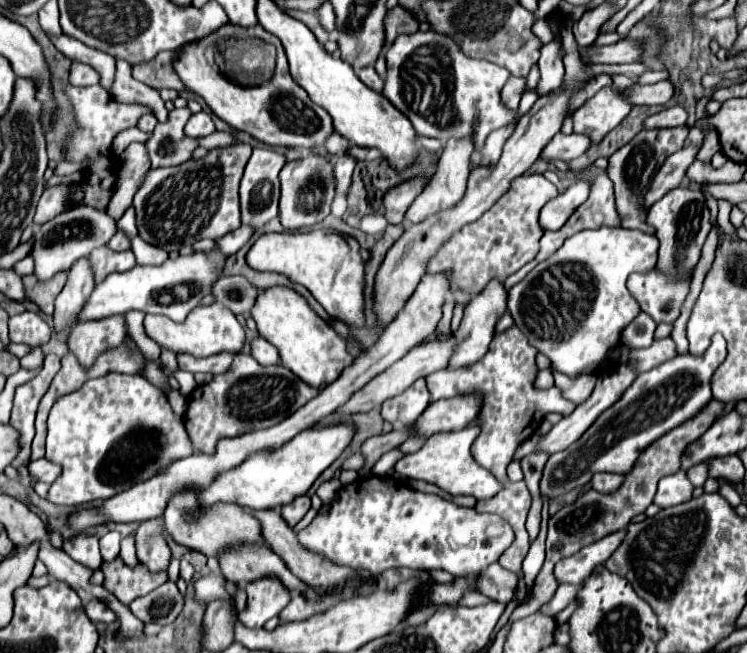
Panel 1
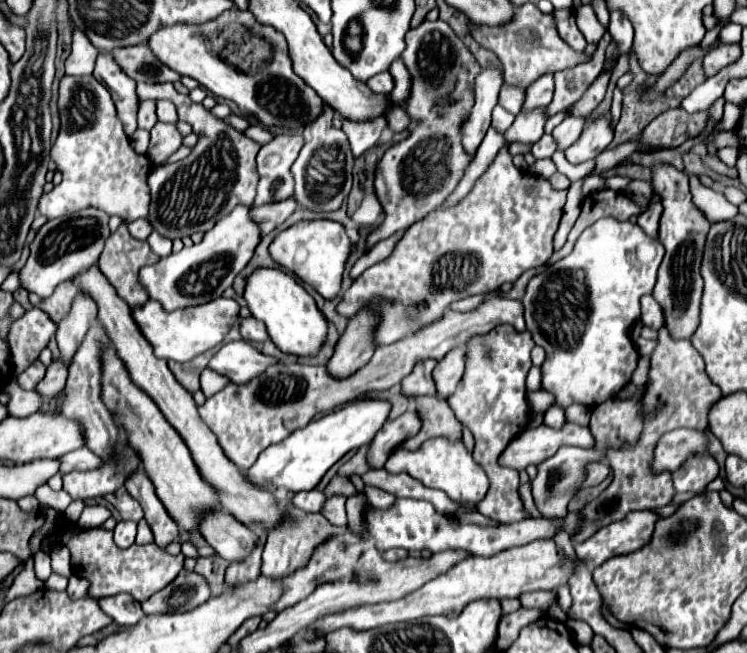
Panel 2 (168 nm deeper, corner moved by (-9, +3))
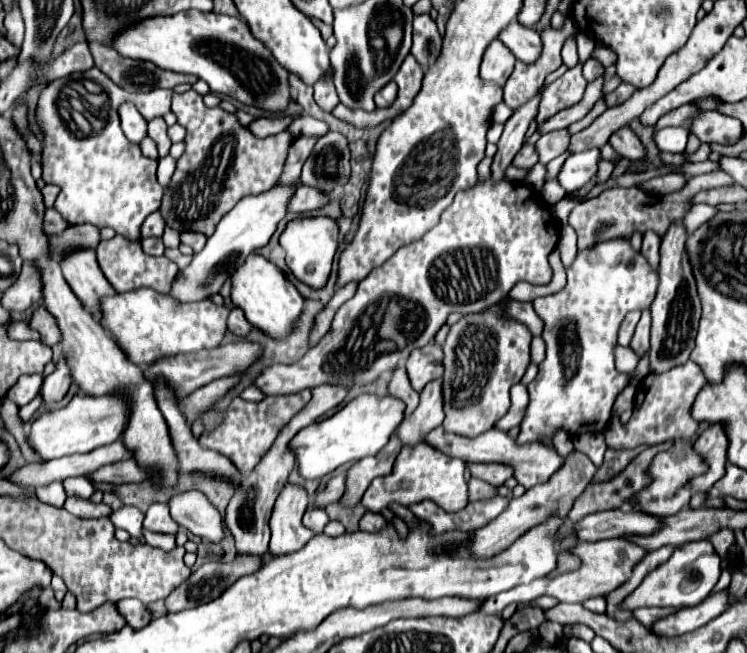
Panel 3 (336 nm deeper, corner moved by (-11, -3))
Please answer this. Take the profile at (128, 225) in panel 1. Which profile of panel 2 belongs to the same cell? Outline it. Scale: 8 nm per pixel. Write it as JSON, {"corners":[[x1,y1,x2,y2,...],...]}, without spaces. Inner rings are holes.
{"corners":[[63,76,59,82,57,108,59,108,61,128,51,148,51,160,57,164,57,170,63,174,63,180,49,194,41,196,39,212,49,220,65,216,69,212,79,212,81,208,101,208,109,216,121,216,121,220,127,224,137,218,147,218,149,200,151,200,147,176,151,172,151,164,147,156,141,156,135,150,131,150,129,138,123,132,123,124,117,118,107,88,95,76]]}

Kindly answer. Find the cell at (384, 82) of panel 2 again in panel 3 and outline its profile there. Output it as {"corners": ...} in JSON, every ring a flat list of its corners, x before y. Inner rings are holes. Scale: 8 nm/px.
{"corners":[[389,82,375,94,375,104,377,104,377,108,387,108,393,104,395,98,397,98,397,86,395,86,395,82]]}

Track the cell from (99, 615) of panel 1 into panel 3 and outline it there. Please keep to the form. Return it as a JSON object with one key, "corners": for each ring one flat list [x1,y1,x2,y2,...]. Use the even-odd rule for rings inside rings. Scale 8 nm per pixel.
{"corners":[[123,600,117,604,117,610,133,630,141,630,143,626,147,626,151,622,151,614,149,614,147,606,143,606,141,602]]}

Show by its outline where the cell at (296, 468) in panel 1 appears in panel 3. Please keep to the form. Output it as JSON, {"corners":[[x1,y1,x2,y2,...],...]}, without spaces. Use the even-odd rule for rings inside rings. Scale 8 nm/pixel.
{"corners":[[361,394,353,398,349,404,345,404,331,418,313,422,311,426,303,428,299,434,295,434,295,438,289,444,289,448,295,454,299,474,305,480,323,478,325,474,331,474,345,462,357,462,365,456,377,454,389,442,391,434,403,420,403,410,403,402,399,402,393,396,379,398,373,394]]}

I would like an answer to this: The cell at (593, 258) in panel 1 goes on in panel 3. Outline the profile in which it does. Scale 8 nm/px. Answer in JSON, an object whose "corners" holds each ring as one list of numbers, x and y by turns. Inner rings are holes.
{"corners":[[611,238,605,242,597,242,585,250,579,250,573,264,567,268,567,284,555,294,541,296,533,300,533,308,537,316,543,320,543,340,547,346,547,356,539,364,537,378,527,386,531,402,527,406,527,414,521,422,519,442,533,442,541,436,553,436,561,426,571,436,579,436,583,432,601,432,605,430,613,402,629,386,629,374,621,374,615,368,615,346,617,334,623,318,631,310,645,310,651,306,659,286,657,270,651,268,647,258,633,250,629,238]]}

